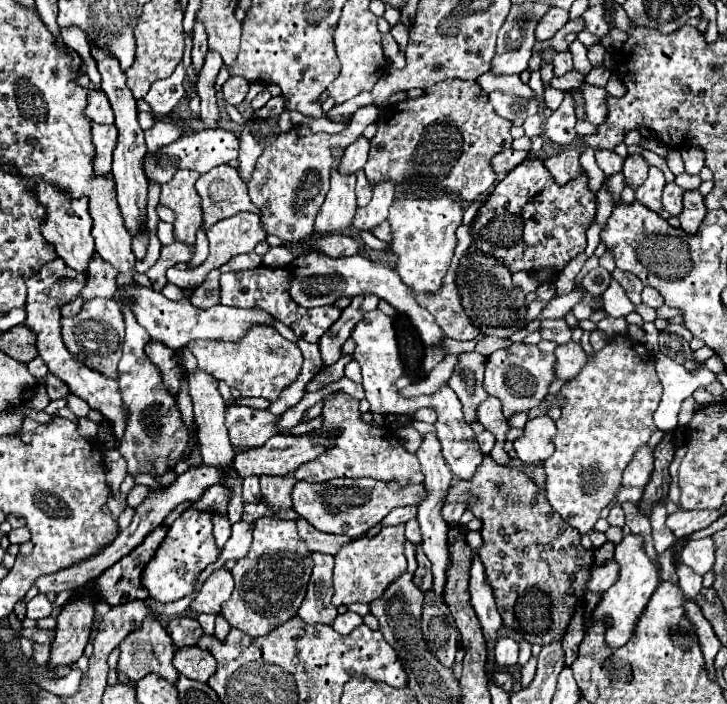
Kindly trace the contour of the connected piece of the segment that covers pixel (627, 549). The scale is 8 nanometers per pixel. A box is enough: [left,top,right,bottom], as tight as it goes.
[590,534,660,648]

